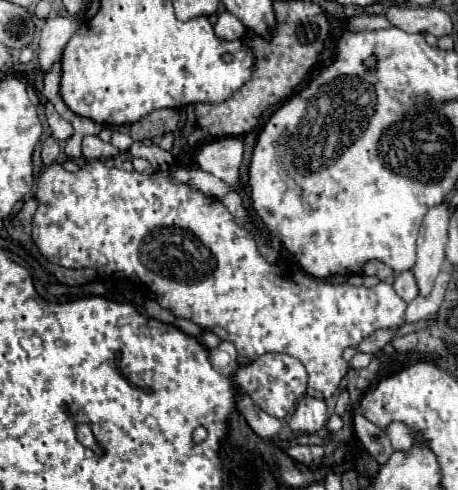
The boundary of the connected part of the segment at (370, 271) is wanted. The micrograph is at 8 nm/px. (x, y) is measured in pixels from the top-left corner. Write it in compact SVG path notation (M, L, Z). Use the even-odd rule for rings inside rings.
M369 261L369 263L365 265L365 269L363 269L363 275L375 275L375 277L379 277L379 279L383 281L383 279L387 279L387 277L393 275L393 269L387 267L387 265L381 263L381 261Z

